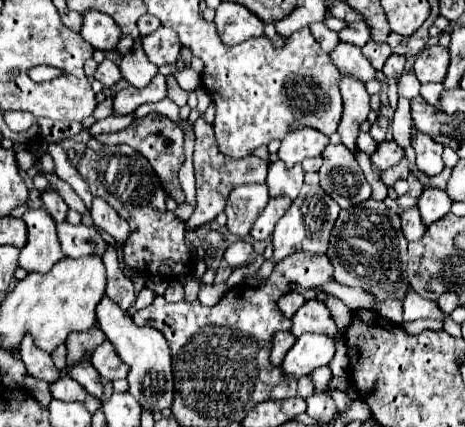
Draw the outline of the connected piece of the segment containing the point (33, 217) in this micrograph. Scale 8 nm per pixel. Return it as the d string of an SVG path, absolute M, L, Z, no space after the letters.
M26 211L22 219L28 225L28 243L20 251L18 267L48 273L64 257L56 235L56 223L46 211Z

